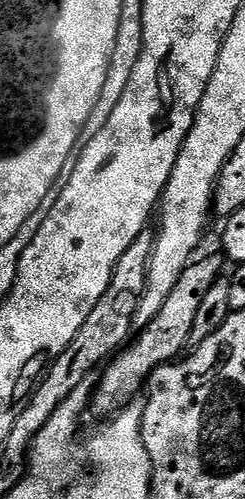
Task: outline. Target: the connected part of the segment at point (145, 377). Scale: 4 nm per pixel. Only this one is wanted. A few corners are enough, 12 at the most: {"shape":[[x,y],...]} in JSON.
{"shape":[[191,260],[142,334],[109,358],[98,419],[122,412],[190,345],[224,261]]}

